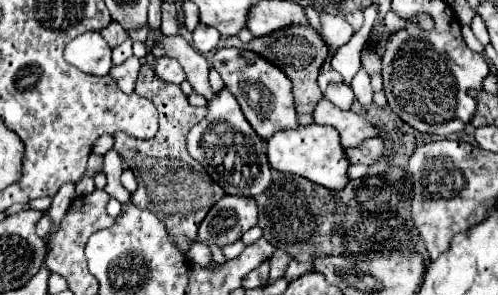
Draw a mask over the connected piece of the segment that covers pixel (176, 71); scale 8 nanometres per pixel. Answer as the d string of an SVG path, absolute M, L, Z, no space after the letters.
M164 56L164 58L160 58L160 60L150 58L150 60L148 60L148 64L154 68L156 76L158 76L158 78L162 78L162 80L166 80L166 82L180 84L180 82L186 78L186 74L184 74L182 66L180 66L180 64L178 64L178 60L174 60L174 58L168 58L168 56Z

